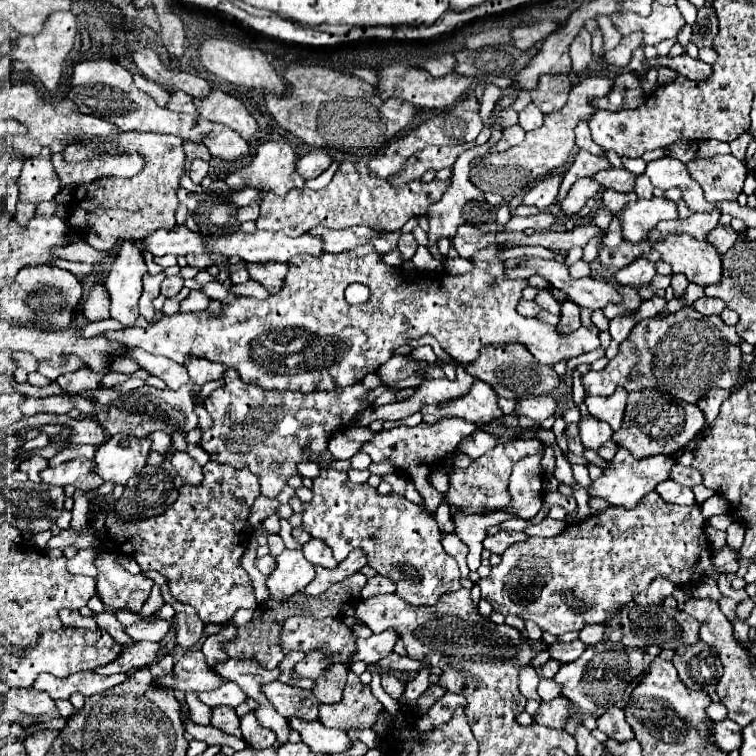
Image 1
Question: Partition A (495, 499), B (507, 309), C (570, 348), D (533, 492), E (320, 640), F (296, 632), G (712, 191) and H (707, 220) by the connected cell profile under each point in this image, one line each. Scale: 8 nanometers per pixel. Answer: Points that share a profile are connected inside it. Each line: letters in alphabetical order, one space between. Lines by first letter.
A
B C
D
E F
G
H

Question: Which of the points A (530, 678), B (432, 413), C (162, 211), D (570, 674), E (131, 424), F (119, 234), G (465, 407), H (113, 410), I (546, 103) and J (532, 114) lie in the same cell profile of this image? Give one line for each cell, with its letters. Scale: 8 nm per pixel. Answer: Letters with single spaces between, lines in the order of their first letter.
A
B G
C F
D
E H
I
J

